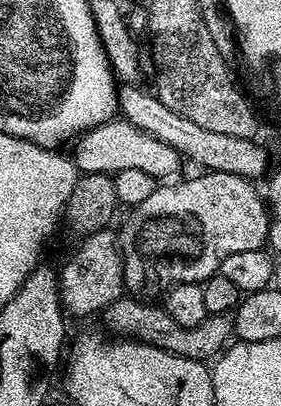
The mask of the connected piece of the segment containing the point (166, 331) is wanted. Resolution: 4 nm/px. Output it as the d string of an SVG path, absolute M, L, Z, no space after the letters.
M122 296L103 311L102 318L112 325L112 330L116 333L113 335L145 342L171 354L186 356L195 362L207 363L215 359L233 341L234 318L232 314L210 314L202 320L202 324L183 326L178 324L178 320L174 320L174 316L165 312L163 305L151 306L148 302L151 301L141 300L136 296Z

